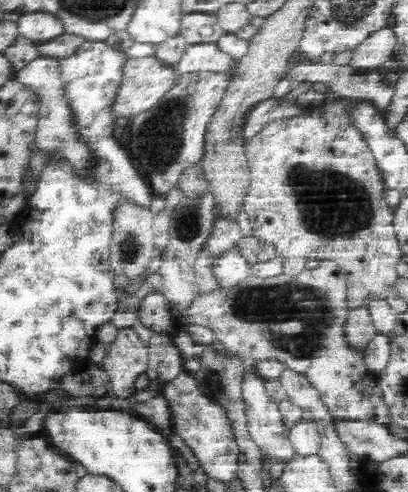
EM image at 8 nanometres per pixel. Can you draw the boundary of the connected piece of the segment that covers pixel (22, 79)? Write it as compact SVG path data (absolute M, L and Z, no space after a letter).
M38 58L18 72L16 81L22 88L24 95L36 99L37 124L35 126L34 142L38 149L50 154L52 150L59 148L59 152L63 152L73 162L74 170L77 171L90 163L88 163L86 149L75 142L75 134L69 128L69 108L67 107L67 100L65 100L59 72L58 60Z

